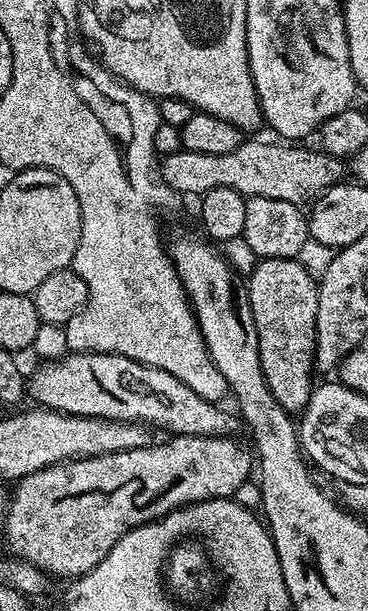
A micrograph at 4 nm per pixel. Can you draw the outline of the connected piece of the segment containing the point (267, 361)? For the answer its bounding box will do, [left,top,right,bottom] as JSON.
[247,259,318,412]

